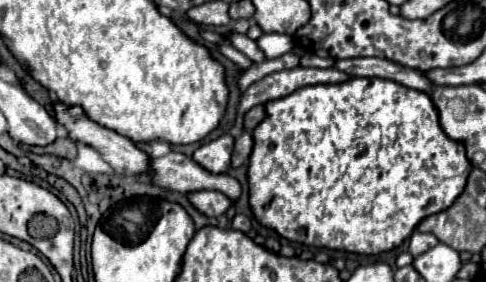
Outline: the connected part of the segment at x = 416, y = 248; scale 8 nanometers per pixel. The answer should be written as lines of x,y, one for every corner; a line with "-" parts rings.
415,231
415,233
413,233
413,237
411,237
411,243
409,243
409,253
411,253
413,257
419,257
423,251
427,251
427,249
435,247
437,243
439,243
439,241
437,241
437,237
435,237
435,235

